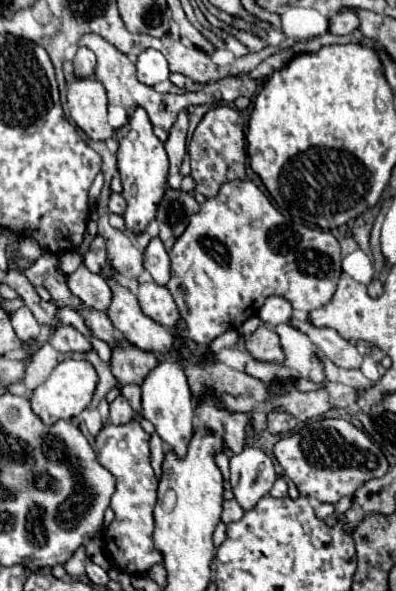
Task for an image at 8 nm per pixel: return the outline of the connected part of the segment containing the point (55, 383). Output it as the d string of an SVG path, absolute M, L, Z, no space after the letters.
M64 359L54 367L50 377L34 389L34 393L30 397L32 411L46 425L56 423L58 419L72 419L72 417L80 415L90 405L96 385L98 385L98 375L96 375L96 369L92 367L92 363L76 361L76 359Z

